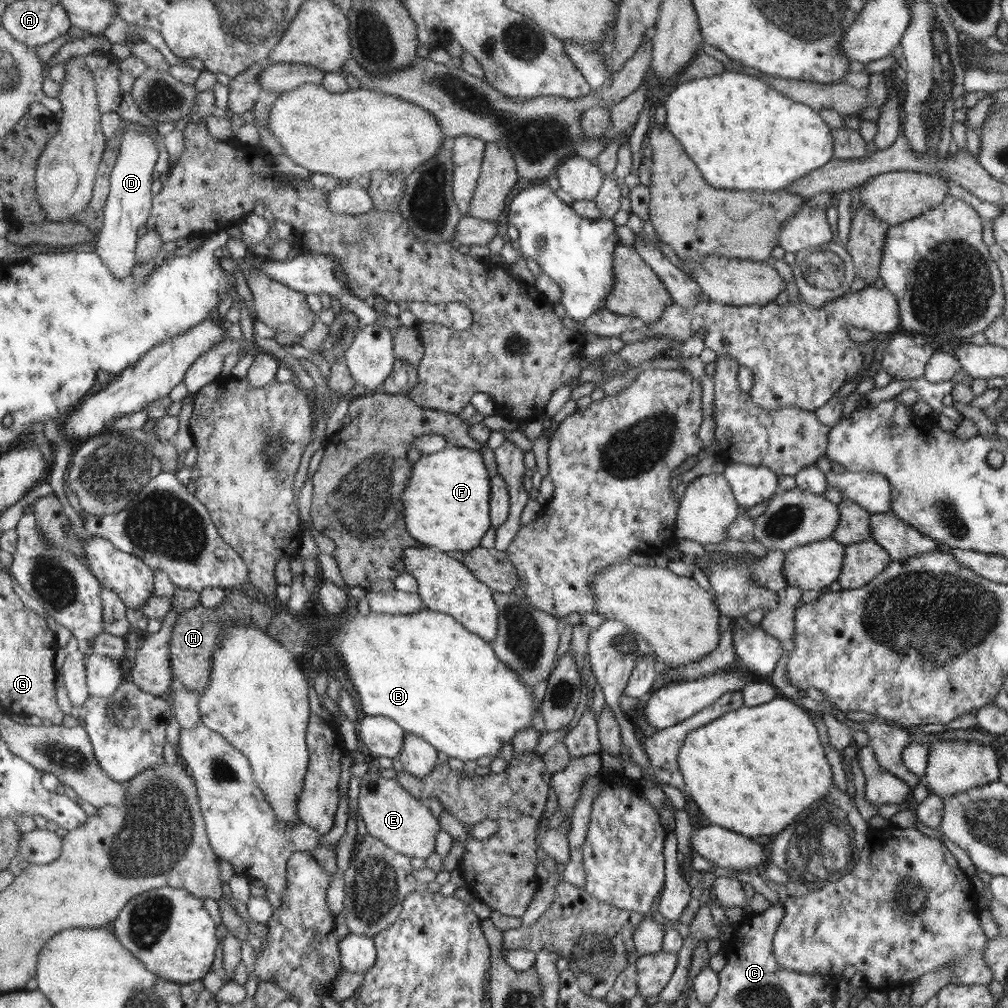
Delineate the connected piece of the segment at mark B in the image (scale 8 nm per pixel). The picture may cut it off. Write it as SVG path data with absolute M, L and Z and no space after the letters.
M352 606L329 634L331 646L344 661L350 682L360 694L364 714L391 718L405 732L420 736L450 758L462 762L484 756L496 758L500 748L510 744L520 730L532 728L532 718L541 712L541 703L534 701L532 689L500 661L490 642L443 612L422 608L414 614L394 615L370 610L370 614L362 616Z

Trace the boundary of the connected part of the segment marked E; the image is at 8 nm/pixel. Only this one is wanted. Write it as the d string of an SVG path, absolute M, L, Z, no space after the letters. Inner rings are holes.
M366 772L361 778L357 808L367 832L395 852L425 860L435 853L436 834L441 830L439 820L432 815L426 802L411 796L397 779L387 780L379 772Z

